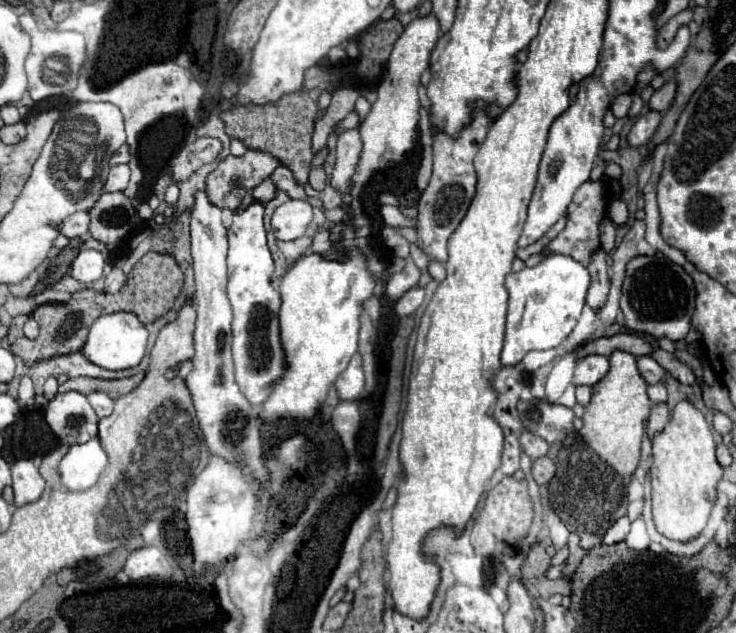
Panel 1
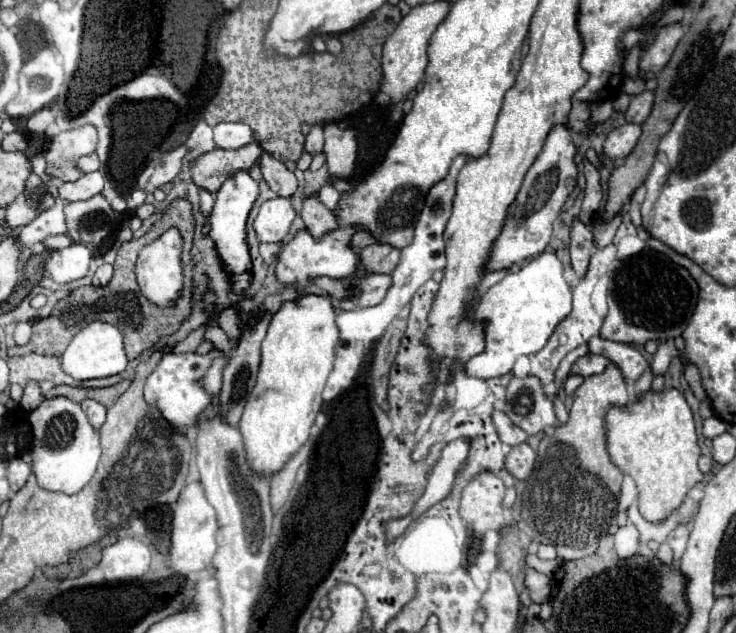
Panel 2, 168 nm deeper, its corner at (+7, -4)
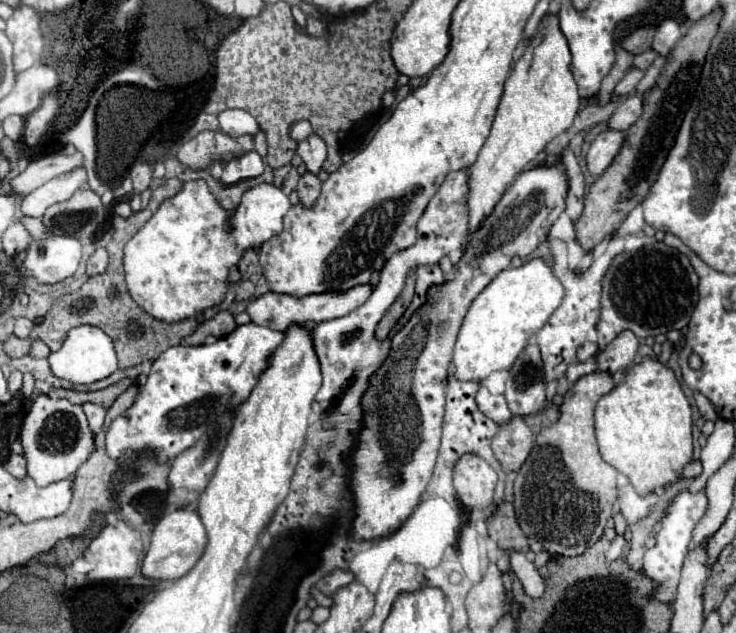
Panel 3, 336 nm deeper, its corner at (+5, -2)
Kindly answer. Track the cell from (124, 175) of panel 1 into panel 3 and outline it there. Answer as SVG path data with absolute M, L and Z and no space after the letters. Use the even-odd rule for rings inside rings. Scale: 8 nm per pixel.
M74 169L60 177L50 179L46 185L28 193L22 201L22 213L28 217L42 217L44 211L60 201L68 201L78 189L86 185L86 169Z

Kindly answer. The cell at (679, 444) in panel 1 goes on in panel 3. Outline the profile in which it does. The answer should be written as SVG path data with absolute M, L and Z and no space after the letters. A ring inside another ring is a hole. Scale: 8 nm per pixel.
M648 357L632 365L626 373L626 381L616 385L608 395L604 395L598 401L594 425L602 459L610 463L614 469L618 469L622 475L626 475L636 493L642 497L654 493L656 489L662 489L664 485L680 481L684 467L692 461L692 407L684 397L682 387L676 381L672 369L656 359Z

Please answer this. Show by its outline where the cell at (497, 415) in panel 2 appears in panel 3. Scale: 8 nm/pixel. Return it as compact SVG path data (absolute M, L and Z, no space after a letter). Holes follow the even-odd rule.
M480 387L478 395L476 395L476 403L478 403L480 411L494 423L506 425L512 421L512 413L510 413L510 409L506 409L506 399L502 395L492 395L486 387Z

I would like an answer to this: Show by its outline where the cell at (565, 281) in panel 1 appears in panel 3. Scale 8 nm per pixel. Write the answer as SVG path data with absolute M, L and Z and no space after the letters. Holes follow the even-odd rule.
M540 257L498 273L474 299L464 317L454 345L454 377L460 381L484 381L494 371L510 369L516 357L526 349L530 337L536 335L558 309L564 295L566 291L554 275L554 269Z

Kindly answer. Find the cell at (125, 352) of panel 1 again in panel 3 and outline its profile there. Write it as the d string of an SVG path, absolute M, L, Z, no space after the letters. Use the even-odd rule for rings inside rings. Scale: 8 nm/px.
M80 325L80 327L70 329L62 347L58 351L50 353L48 361L50 361L50 369L56 377L68 379L72 383L94 383L94 381L100 381L100 379L112 375L118 369L114 341L100 327L94 327L94 325Z

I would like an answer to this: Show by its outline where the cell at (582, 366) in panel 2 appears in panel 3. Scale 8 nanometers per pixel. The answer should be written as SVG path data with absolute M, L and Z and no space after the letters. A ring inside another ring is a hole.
M624 331L620 333L610 345L606 345L604 351L600 351L596 355L596 363L598 363L598 371L608 371L608 373L616 373L624 367L630 367L636 359L636 347L638 347L638 339L634 337L634 333Z

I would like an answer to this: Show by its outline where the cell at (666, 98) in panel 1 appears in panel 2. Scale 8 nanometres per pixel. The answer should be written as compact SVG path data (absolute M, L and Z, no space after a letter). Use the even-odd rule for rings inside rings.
M644 91L636 97L632 97L630 107L626 111L626 121L628 123L644 123L644 119L650 115L652 111L652 103L654 103L654 93L652 91Z

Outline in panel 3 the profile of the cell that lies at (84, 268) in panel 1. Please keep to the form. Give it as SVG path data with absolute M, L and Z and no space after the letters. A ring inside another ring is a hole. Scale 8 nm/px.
M52 235L32 241L24 259L24 269L40 283L58 283L72 277L82 259L82 243L74 237Z

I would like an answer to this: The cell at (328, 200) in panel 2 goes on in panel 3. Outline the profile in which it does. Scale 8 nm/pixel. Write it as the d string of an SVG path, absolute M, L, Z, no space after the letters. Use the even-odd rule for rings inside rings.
M312 133L310 137L306 137L298 143L298 155L302 157L302 161L306 163L306 167L312 175L320 173L320 167L326 159L326 153L328 153L328 147L316 133Z

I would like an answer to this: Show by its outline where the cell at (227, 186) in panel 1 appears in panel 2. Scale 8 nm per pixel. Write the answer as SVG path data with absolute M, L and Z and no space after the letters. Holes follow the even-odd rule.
M248 143L236 151L226 149L212 149L204 155L200 155L192 165L192 181L198 187L210 189L216 193L220 185L226 181L226 177L234 175L238 169L250 169L262 155L262 149L258 143Z

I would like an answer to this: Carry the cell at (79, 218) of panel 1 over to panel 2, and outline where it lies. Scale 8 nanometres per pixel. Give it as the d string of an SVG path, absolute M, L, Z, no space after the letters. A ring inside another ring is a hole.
M56 201L56 205L50 211L40 213L32 223L24 225L18 233L20 243L24 243L24 247L30 247L38 241L44 241L50 235L60 235L66 233L66 223L64 223L64 201Z

